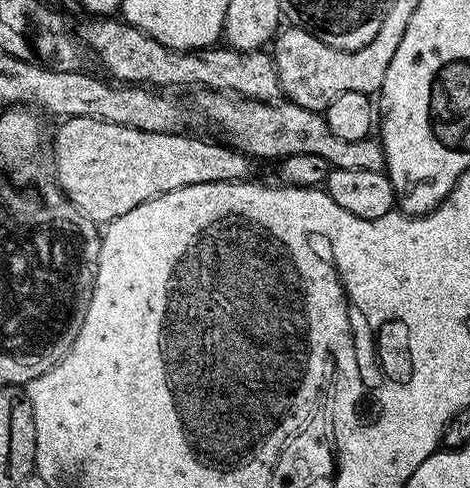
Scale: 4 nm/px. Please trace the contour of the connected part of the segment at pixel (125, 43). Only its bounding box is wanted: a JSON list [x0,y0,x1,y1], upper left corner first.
[91,19,280,101]

